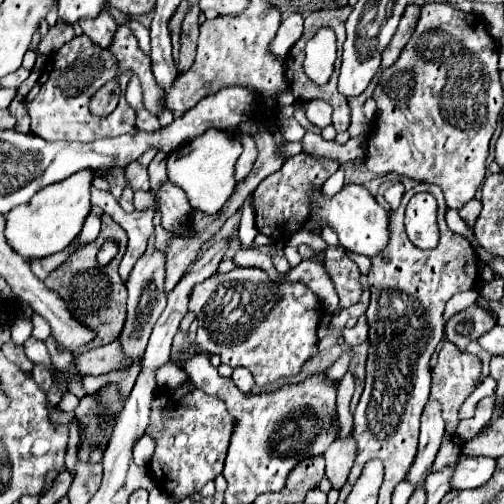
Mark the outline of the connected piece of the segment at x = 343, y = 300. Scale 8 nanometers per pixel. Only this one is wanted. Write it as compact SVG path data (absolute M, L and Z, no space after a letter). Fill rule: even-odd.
M328 246L326 260L324 260L326 272L330 274L336 292L340 296L340 308L350 308L360 300L362 288L360 288L360 270L358 266L346 256L346 250L342 246L334 248Z

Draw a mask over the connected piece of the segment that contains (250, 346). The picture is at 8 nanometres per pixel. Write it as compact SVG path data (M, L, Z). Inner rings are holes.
M234 268L228 274L214 274L206 282L194 286L188 308L208 328L208 348L200 350L218 354L222 364L228 364L232 368L248 368L258 386L266 386L278 378L296 376L302 370L304 362L318 354L316 330L324 308L318 296L302 282L272 280L262 268Z

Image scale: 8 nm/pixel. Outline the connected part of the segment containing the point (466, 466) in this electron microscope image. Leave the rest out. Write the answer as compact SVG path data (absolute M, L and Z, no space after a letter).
M462 458L458 462L458 468L452 478L452 488L454 490L464 490L464 488L478 488L486 484L496 470L496 458Z

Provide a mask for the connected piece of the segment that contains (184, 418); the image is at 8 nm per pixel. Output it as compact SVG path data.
M190 382L176 390L158 392L156 402L152 402L152 422L144 432L156 440L156 450L150 458L150 470L158 486L162 486L166 494L172 494L180 502L198 492L206 482L214 480L224 468L232 426L234 418L228 414L224 400L204 394Z

